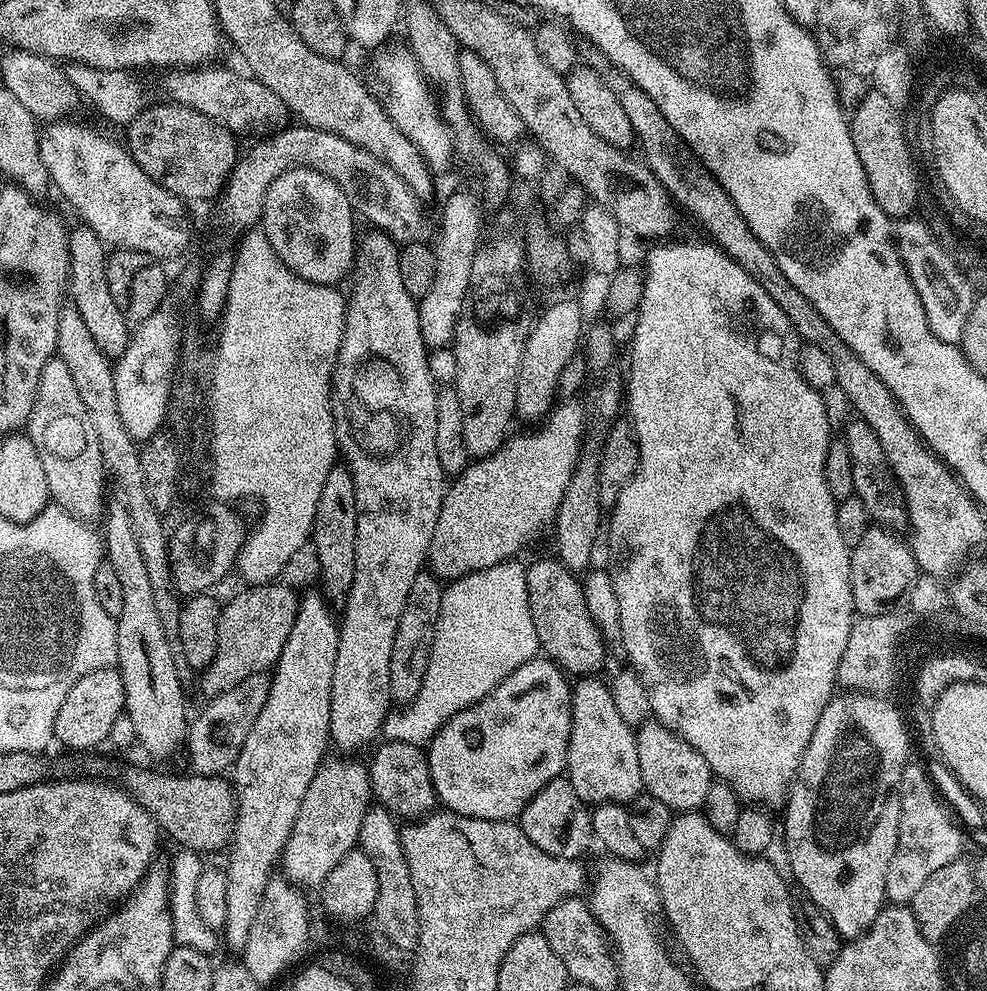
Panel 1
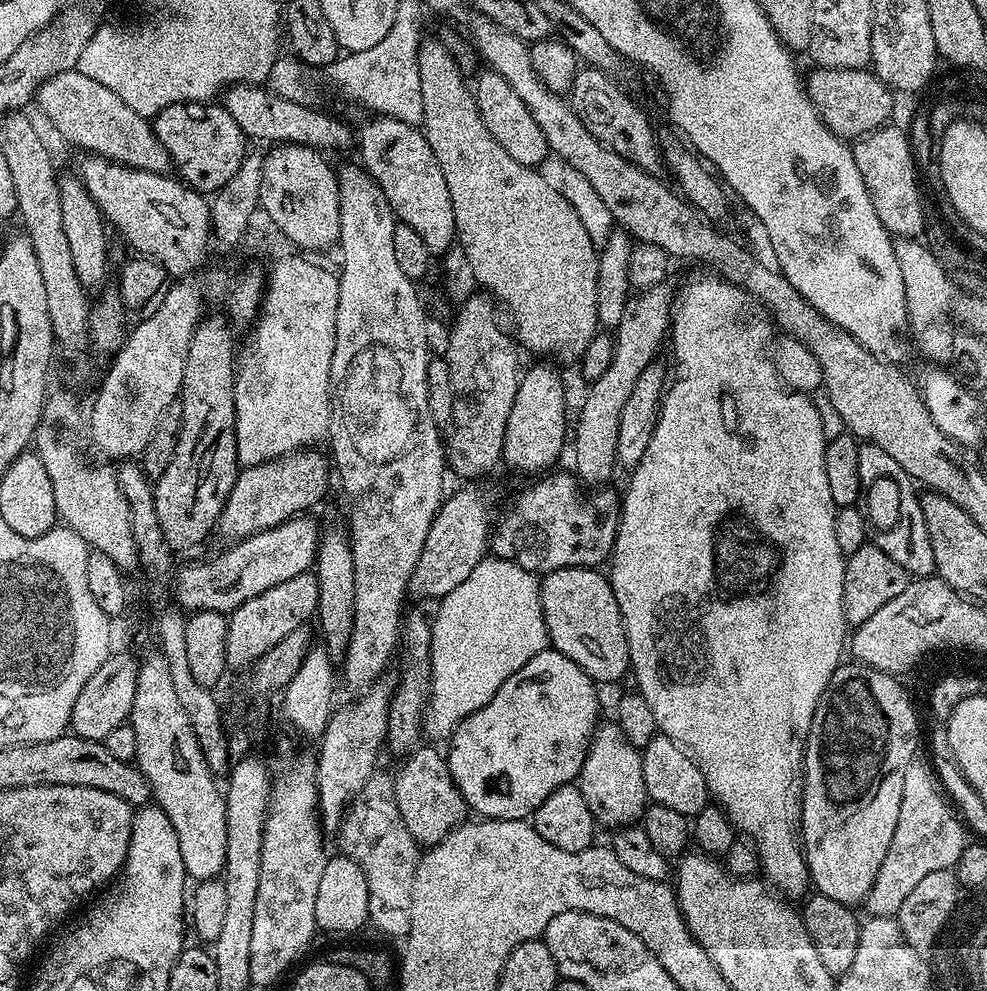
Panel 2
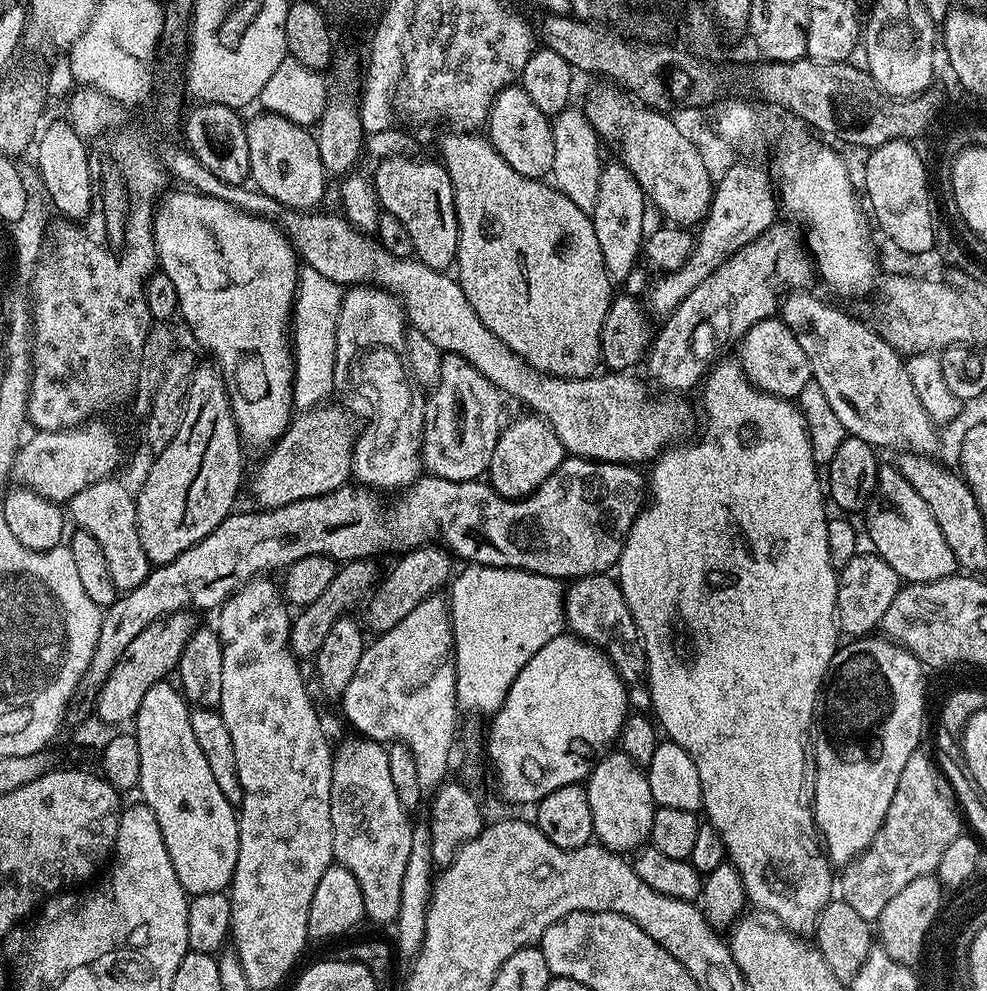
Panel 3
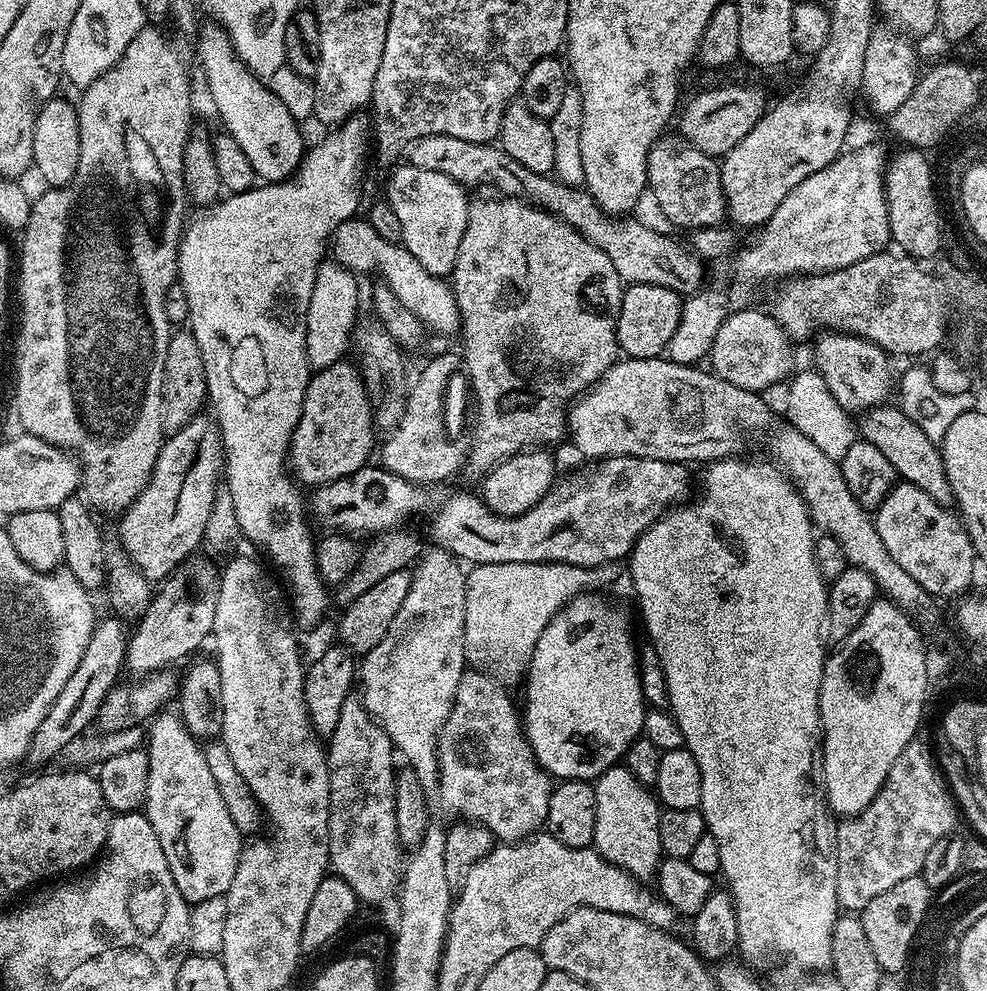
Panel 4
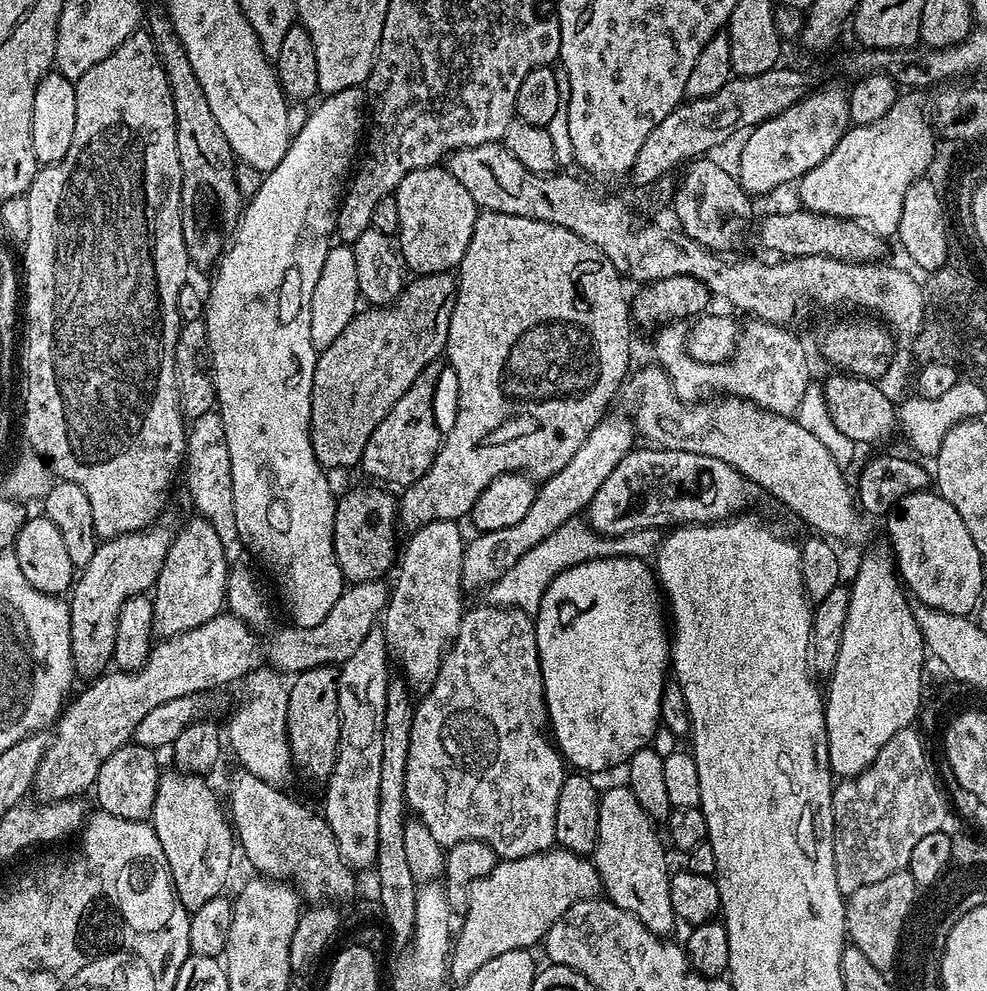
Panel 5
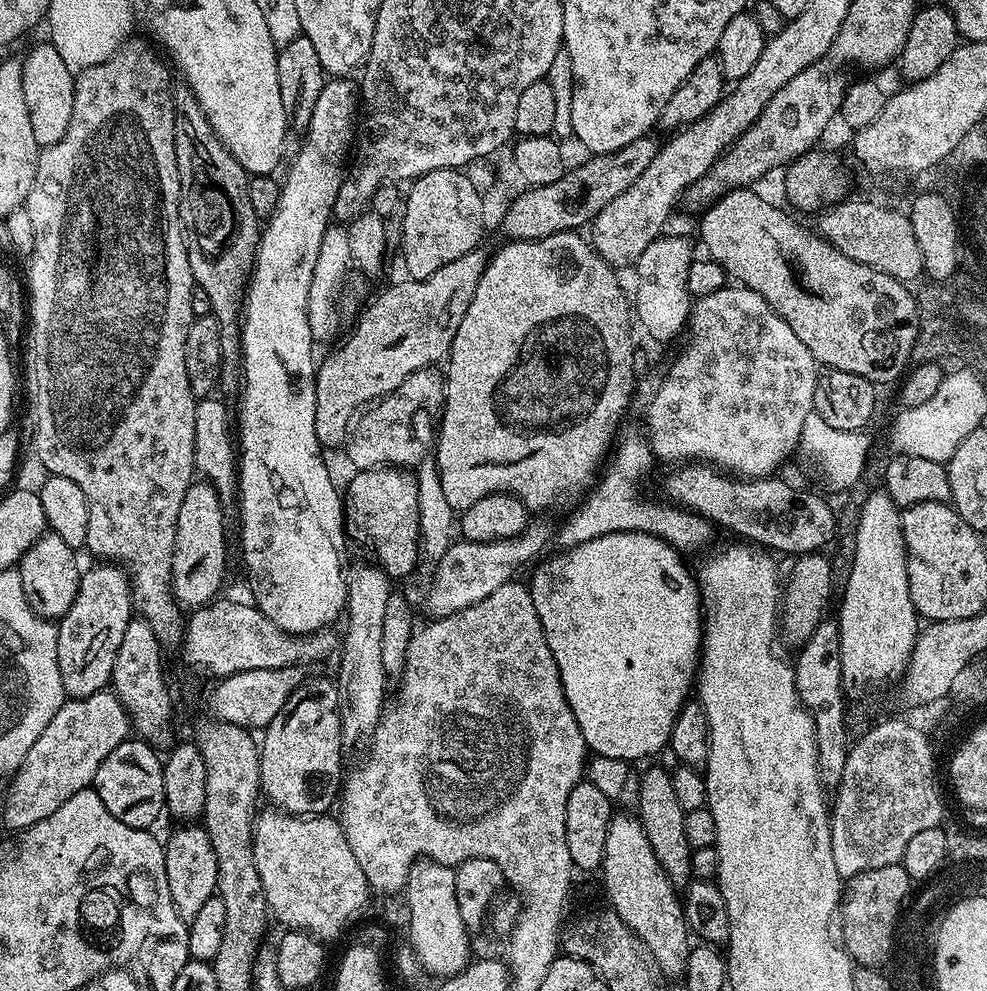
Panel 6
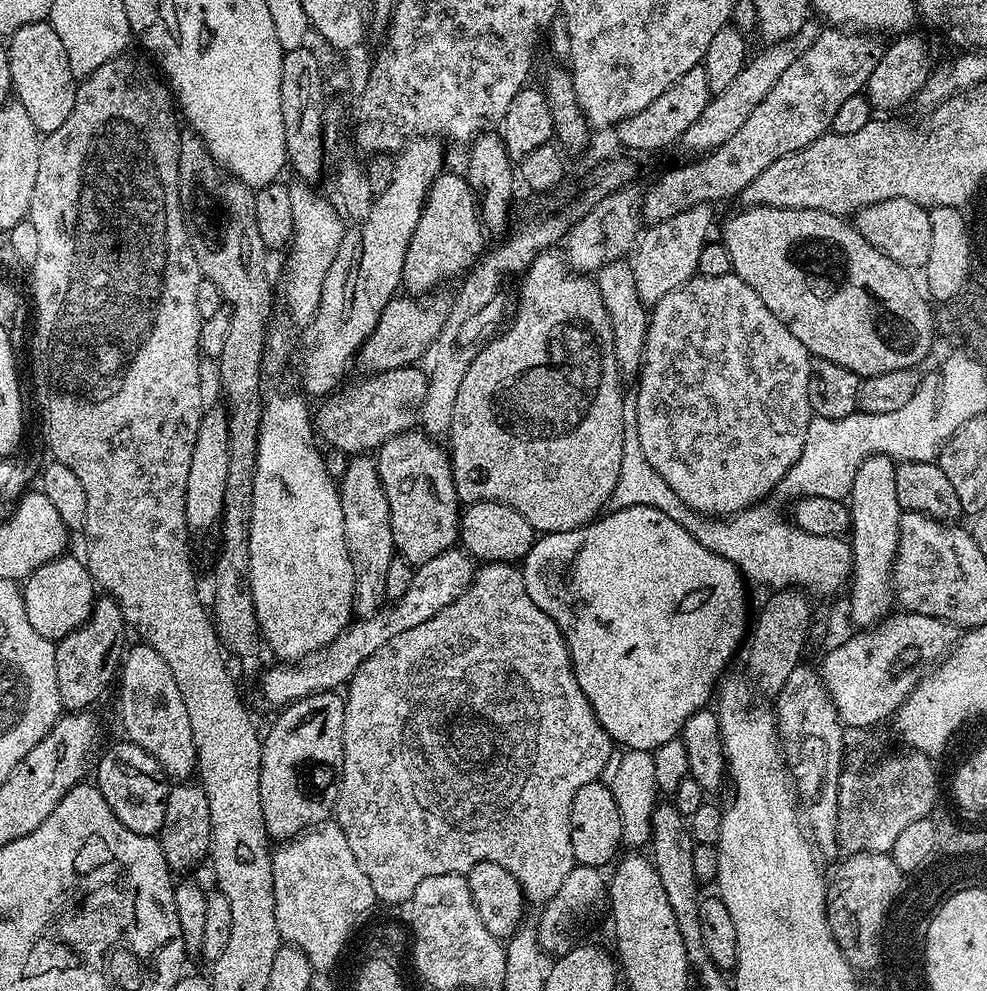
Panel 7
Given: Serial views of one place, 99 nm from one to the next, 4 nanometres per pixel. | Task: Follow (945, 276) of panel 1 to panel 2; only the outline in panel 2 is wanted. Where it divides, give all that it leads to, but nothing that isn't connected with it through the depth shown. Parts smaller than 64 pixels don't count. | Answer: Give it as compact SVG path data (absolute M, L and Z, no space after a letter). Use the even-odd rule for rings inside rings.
M900 238L894 243L894 254L898 258L898 267L902 269L902 278L906 286L908 327L911 339L914 341L915 351L917 348L926 359L932 360L928 362L933 365L947 365L952 359L954 346L952 311L958 300L958 288L935 251L929 248L927 243L916 238ZM950 310L951 312L948 313Z

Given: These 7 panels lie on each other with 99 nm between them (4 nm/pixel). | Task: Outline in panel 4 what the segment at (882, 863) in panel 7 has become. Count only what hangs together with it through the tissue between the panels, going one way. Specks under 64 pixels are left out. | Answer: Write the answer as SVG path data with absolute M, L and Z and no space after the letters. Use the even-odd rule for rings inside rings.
M921 876L906 878L906 882L898 882L891 890L878 894L878 898L870 898L870 902L859 913L862 926L866 929L866 938L874 950L874 958L878 958L878 966L898 969L904 963L905 948L911 940L913 928L918 920L928 916L928 903L934 896L933 889L926 886Z

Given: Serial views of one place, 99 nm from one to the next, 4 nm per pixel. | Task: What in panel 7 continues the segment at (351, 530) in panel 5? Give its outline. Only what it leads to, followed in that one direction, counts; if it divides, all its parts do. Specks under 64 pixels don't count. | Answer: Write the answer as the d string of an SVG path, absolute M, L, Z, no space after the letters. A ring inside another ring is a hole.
M423 430L399 432L385 444L380 445L374 459L381 476L382 490L389 503L392 545L407 564L419 566L437 558L444 551L457 547L460 539L460 514L462 502L456 493L452 477L452 461L449 453L439 448L437 441Z

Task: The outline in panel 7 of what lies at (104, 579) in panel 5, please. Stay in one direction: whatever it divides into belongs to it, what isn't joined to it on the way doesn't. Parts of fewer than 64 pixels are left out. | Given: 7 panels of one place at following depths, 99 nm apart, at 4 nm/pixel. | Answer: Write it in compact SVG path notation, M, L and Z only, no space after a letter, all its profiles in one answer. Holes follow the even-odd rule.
M111 598L97 599L92 607L92 617L78 630L74 630L56 644L56 669L58 670L58 694L60 707L69 713L91 709L91 704L100 700L100 695L108 688L116 664L112 661L112 651L120 640L120 631L126 625L120 608Z

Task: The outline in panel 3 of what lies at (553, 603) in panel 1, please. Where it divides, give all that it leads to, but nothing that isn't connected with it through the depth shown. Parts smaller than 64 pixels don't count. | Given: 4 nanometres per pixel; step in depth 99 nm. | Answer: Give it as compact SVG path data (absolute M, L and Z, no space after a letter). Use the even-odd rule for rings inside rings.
M597 574L573 579L567 585L564 594L564 622L569 633L587 640L589 644L594 644L604 651L616 673L624 680L625 685L633 686L632 684L638 683L639 680L641 683L648 671L648 663L644 657L644 641L626 606L626 598L622 594L619 583L613 577L611 580L610 577L611 575L608 574Z

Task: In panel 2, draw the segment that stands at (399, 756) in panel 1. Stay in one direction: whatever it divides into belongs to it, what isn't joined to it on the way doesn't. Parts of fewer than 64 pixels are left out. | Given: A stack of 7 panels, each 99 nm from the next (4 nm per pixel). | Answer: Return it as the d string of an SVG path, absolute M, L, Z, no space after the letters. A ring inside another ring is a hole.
M421 746L415 752L399 761L400 769L392 776L394 798L398 802L398 814L406 822L406 830L416 840L417 845L431 846L442 842L446 834L454 831L459 824L469 819L470 809L466 798L458 790L448 769L448 761L436 746Z

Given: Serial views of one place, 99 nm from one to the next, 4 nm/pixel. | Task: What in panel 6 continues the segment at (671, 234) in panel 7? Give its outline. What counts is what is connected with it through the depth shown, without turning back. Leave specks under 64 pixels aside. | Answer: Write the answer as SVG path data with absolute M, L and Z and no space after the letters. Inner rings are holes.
M662 234L636 259L636 300L634 296L634 316L640 319L640 324L656 340L670 340L679 331L685 329L688 317L692 315L693 297L688 295L688 271L694 259L692 244L684 236L668 236Z

